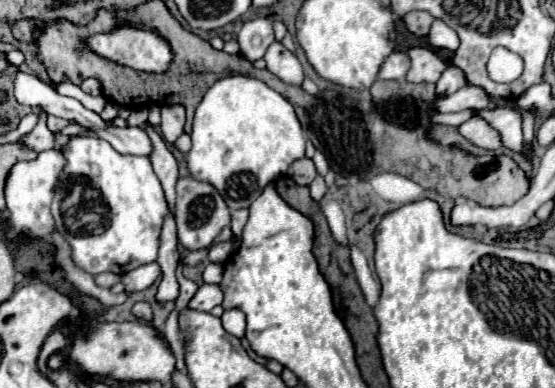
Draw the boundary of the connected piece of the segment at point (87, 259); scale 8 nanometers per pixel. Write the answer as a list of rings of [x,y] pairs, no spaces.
[[[76,136],[68,142],[68,146],[62,148],[62,152],[68,162],[64,166],[64,176],[60,178],[52,202],[52,214],[56,216],[58,234],[72,246],[72,258],[76,260],[76,264],[96,276],[110,270],[122,274],[138,266],[156,262],[162,224],[168,216],[168,204],[150,158],[120,154],[106,140],[96,136]]]

